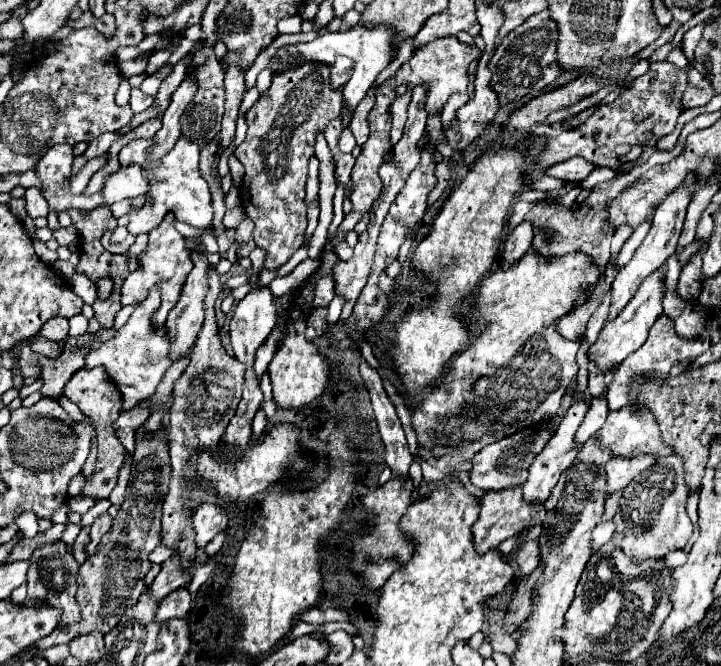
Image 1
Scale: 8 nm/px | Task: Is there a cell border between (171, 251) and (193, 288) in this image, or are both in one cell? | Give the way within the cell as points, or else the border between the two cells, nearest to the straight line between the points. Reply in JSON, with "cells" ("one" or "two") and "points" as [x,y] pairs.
{"cells":"two","points":[[164,329],[168,313],[179,301],[184,281],[193,269],[194,264],[190,254]]}

